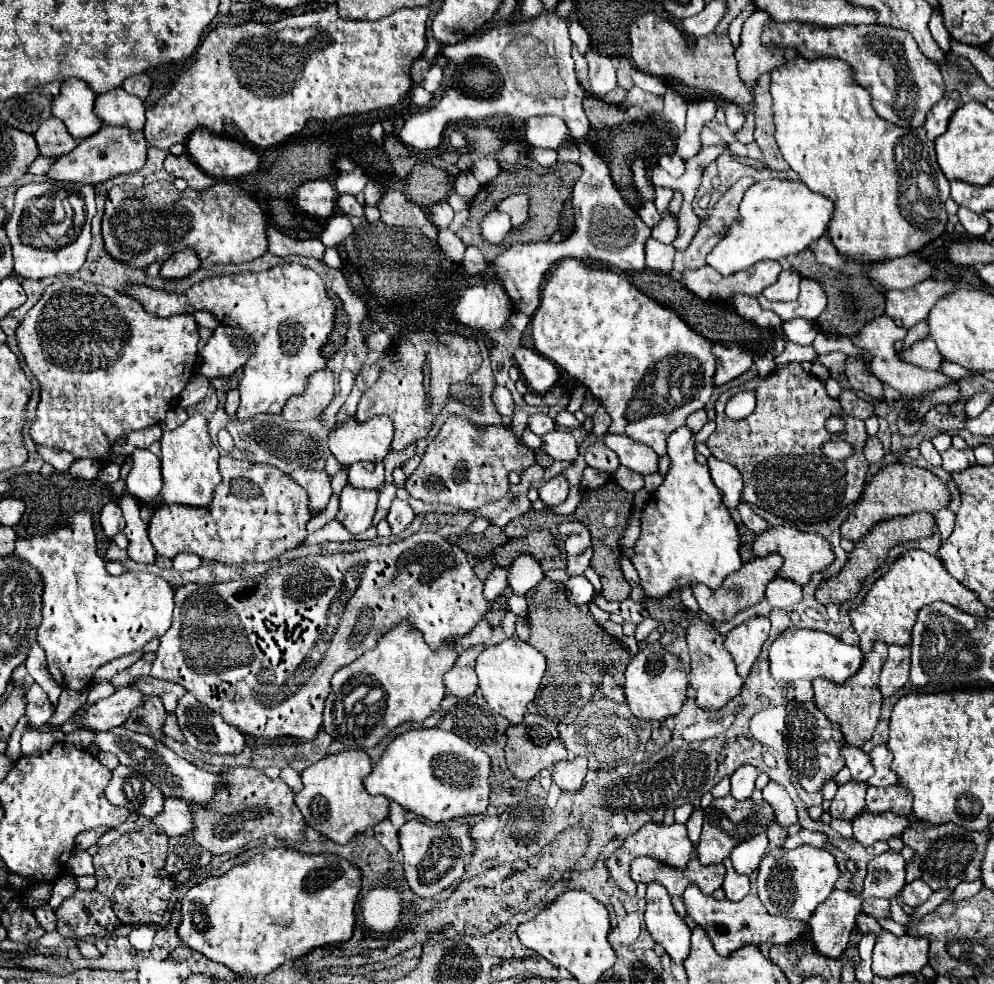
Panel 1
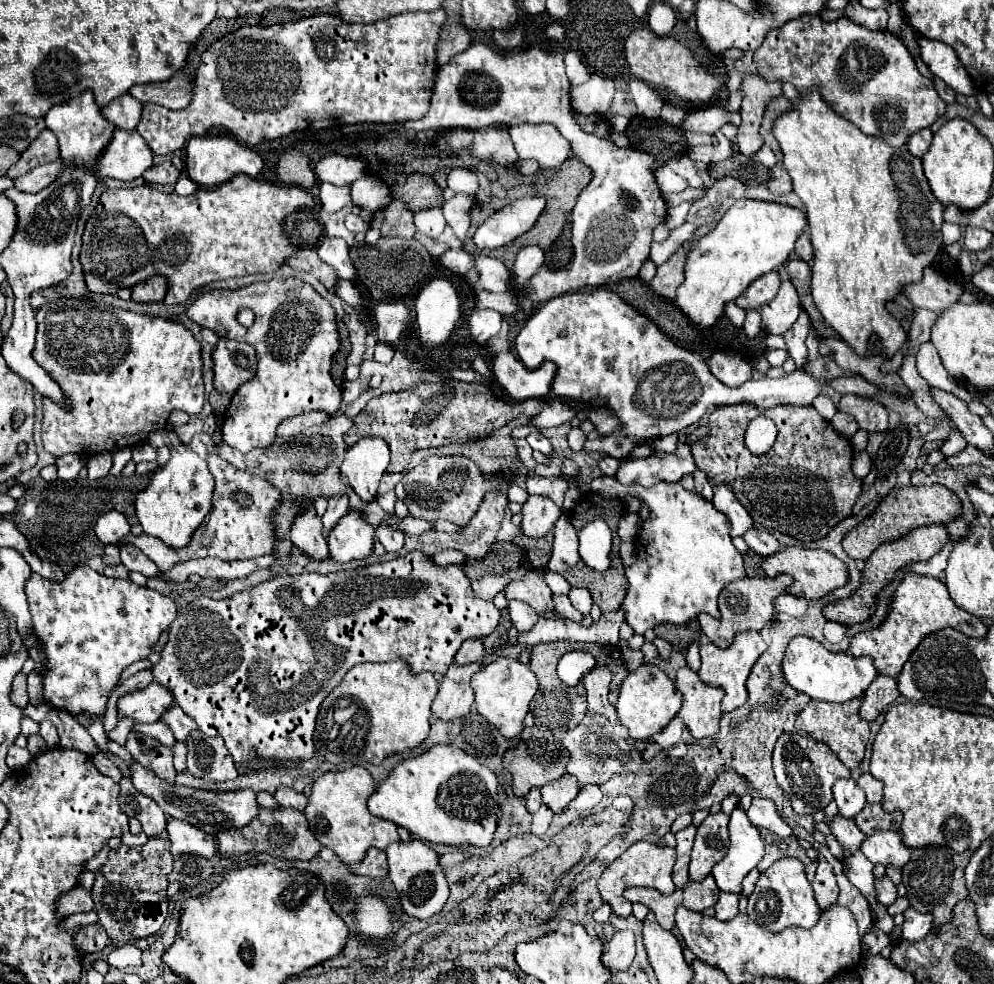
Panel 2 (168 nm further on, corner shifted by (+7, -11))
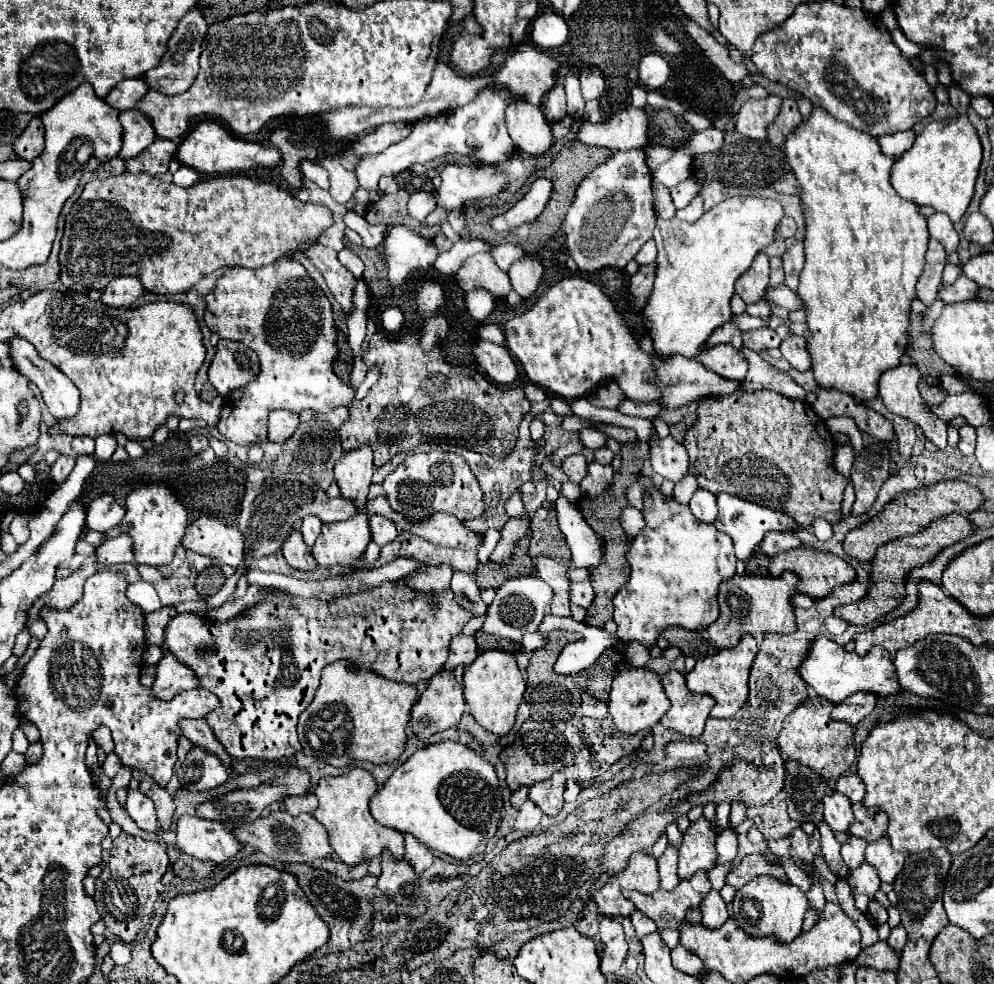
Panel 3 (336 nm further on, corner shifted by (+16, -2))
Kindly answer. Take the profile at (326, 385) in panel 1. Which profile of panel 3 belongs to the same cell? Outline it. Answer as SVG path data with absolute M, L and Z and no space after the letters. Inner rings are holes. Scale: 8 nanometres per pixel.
M276 410L268 416L268 440L270 442L284 442L292 436L300 422L300 414L292 410Z

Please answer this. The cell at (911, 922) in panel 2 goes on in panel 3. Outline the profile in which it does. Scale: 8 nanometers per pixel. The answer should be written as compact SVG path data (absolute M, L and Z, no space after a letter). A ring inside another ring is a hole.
M904 926L892 928L890 938L888 938L888 944L890 944L894 950L902 950L902 948L904 948L904 944L906 944L906 930L904 930Z

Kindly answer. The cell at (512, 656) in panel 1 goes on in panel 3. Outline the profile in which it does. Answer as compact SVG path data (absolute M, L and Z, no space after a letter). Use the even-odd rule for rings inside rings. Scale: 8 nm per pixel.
M486 650L464 670L464 698L468 702L470 714L486 730L504 736L510 732L516 720L518 704L523 700L526 690L522 672L510 652Z

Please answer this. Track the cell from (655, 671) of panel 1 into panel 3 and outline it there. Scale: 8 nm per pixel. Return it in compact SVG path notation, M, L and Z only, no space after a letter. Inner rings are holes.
M624 668L612 680L612 690L608 698L610 716L620 732L636 734L640 730L652 728L670 708L670 698L666 696L660 678L648 668Z

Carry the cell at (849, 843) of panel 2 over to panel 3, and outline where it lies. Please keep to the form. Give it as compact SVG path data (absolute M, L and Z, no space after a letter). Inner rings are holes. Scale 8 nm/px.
M850 836L844 844L840 844L840 854L842 854L842 858L850 870L854 870L854 868L858 868L858 864L862 864L866 844L868 842L858 838L858 836Z

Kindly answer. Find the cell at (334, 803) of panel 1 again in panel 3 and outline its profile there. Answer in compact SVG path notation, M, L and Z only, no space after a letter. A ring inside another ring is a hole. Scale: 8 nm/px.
M352 768L348 774L340 776L322 776L318 786L314 788L320 804L312 812L312 816L326 828L328 842L344 864L358 864L360 860L380 858L384 848L388 848L394 858L404 858L402 832L378 824L368 810L368 800L372 798L376 788L378 784L364 768Z

